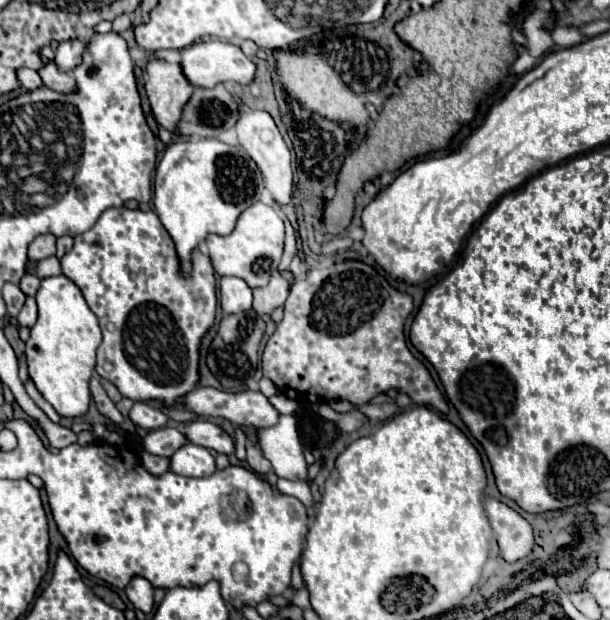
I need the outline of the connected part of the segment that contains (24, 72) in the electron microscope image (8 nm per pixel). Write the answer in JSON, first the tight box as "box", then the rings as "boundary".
{"box":[17,68,43,90],"boundary":[[[21,68],[21,70],[17,70],[17,76],[19,76],[19,82],[21,82],[21,88],[25,88],[25,90],[35,90],[35,88],[43,86],[41,76],[35,70]]]}

